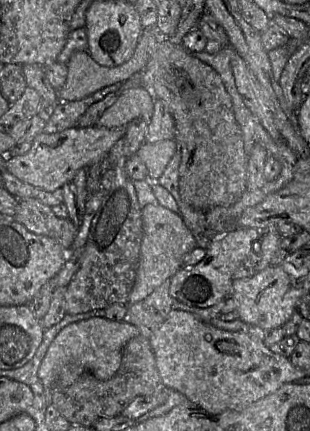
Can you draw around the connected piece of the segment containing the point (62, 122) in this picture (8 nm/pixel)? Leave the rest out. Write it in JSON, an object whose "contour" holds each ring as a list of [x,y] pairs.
{"contour":[[[113,84],[76,101],[59,101],[55,107],[52,116],[46,122],[45,133],[56,133],[63,130],[76,127],[79,118],[94,103],[102,100],[109,93],[119,90],[121,84]]]}

